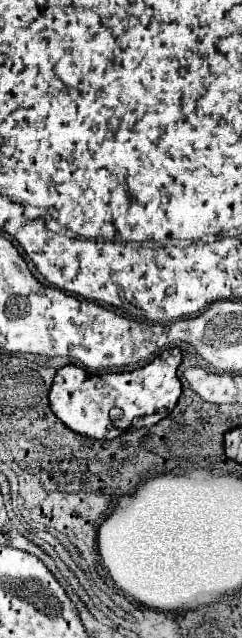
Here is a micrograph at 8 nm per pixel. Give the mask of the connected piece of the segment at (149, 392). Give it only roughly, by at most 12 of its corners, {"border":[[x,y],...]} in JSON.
{"border":[[182,351],[132,373],[92,377],[66,365],[50,409],[68,429],[104,439],[170,415]]}

